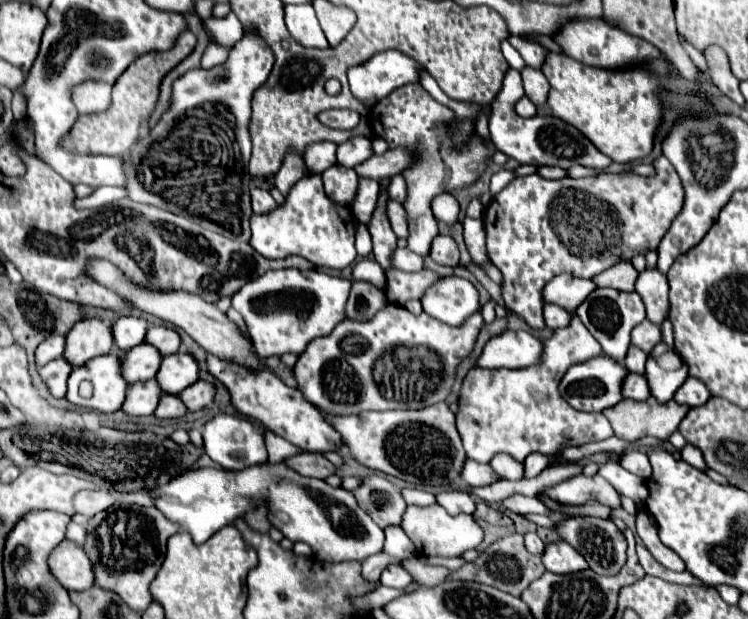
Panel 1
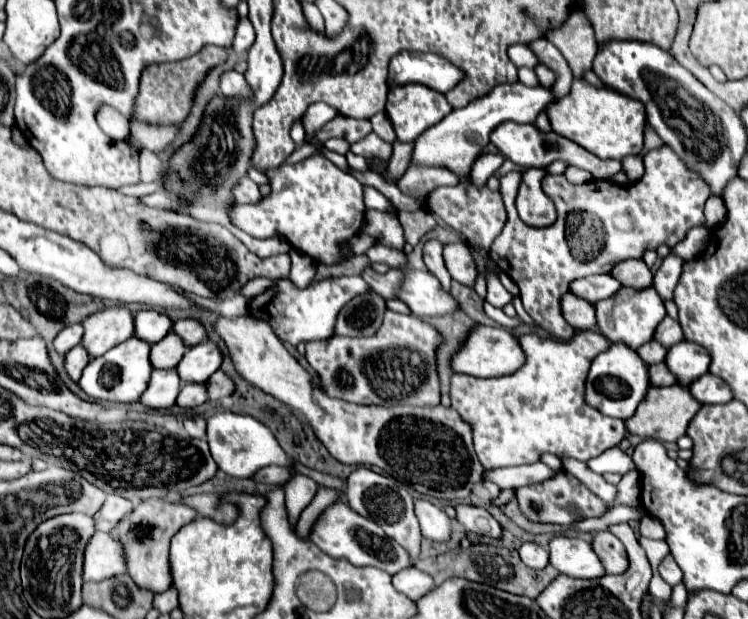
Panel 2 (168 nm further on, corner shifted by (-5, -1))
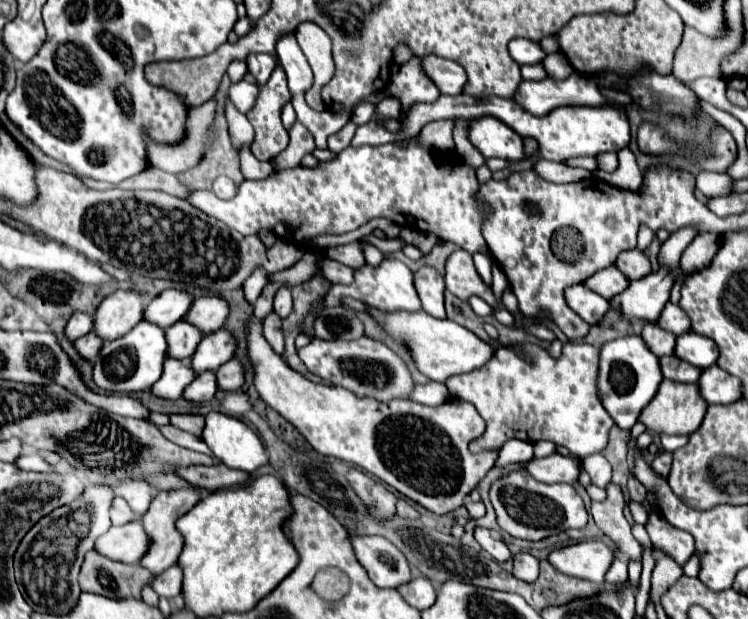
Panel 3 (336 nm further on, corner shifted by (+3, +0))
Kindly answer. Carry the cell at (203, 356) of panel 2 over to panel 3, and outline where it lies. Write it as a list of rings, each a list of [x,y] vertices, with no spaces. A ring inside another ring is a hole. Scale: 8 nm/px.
[[[216,330],[212,334],[202,336],[194,356],[190,358],[190,366],[196,374],[206,370],[218,370],[224,362],[228,362],[234,354],[236,342],[226,330]]]

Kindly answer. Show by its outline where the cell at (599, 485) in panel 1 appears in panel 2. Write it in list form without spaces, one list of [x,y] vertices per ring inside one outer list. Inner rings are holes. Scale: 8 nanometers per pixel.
[[[560,473],[558,477],[542,483],[534,483],[522,489],[516,489],[518,509],[530,523],[554,523],[554,525],[572,525],[574,521],[584,521],[590,517],[602,517],[606,513],[606,503],[590,493],[578,479],[570,473]]]

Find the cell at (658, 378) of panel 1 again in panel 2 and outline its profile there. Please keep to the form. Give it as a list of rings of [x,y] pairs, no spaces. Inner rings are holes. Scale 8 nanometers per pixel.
[[[684,339],[678,345],[670,347],[666,363],[670,371],[678,377],[680,385],[690,385],[694,379],[708,371],[710,353],[702,345]]]

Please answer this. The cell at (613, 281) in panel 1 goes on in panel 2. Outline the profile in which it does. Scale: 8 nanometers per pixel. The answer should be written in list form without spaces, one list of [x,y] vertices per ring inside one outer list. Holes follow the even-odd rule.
[[[626,259],[626,261],[618,263],[612,269],[612,275],[618,277],[618,281],[622,281],[624,287],[642,289],[642,287],[652,285],[652,273],[642,259]]]

